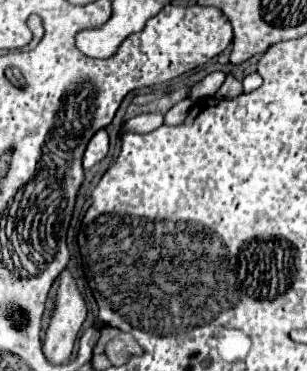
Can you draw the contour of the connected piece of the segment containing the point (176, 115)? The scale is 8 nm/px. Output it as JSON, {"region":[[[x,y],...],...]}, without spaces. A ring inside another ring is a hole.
{"region":[[[190,99],[178,101],[172,109],[166,111],[164,123],[166,123],[166,125],[178,125],[178,123],[182,123],[182,121],[188,117],[188,109],[190,109],[190,107],[192,107],[192,101],[190,101]]]}

